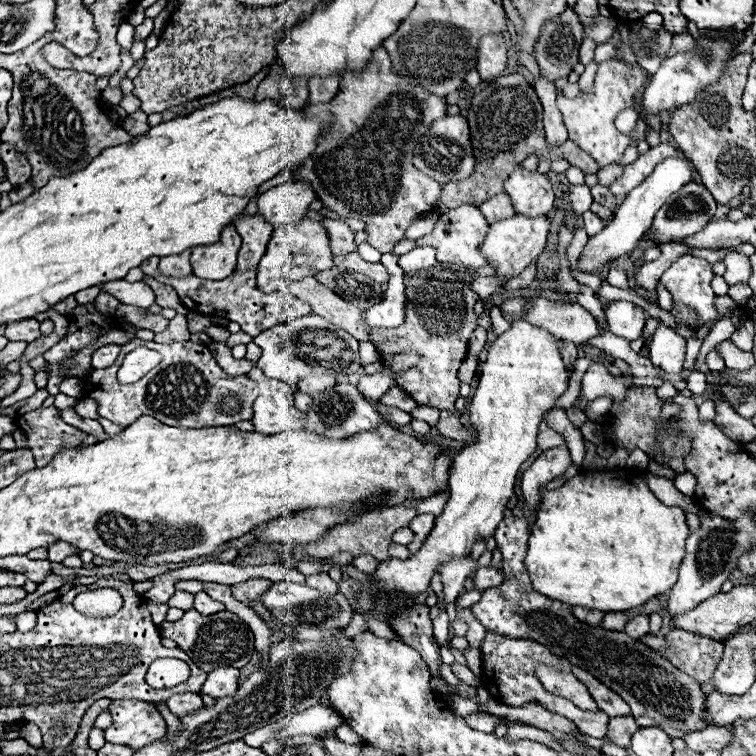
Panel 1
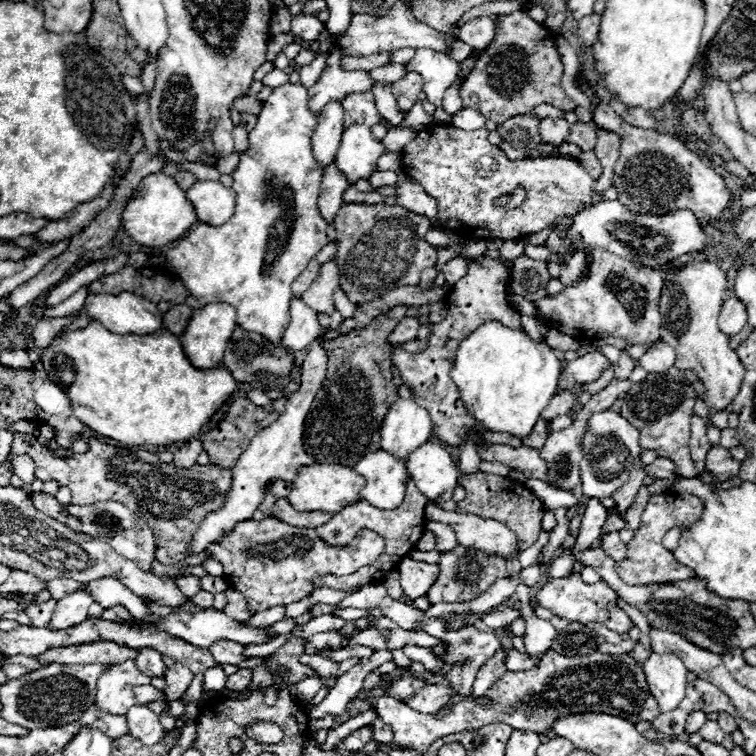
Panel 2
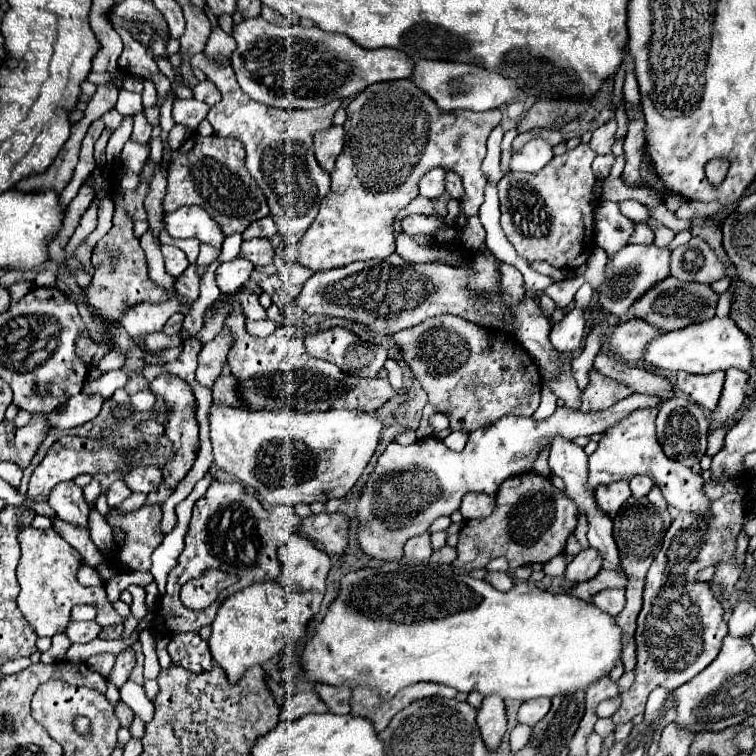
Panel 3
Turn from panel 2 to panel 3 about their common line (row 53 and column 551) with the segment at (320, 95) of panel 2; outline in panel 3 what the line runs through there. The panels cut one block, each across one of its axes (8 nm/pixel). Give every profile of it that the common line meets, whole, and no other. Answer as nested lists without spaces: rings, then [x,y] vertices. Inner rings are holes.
[[[574,308],[560,322],[552,326],[550,342],[558,352],[574,352],[580,348],[580,342],[584,338],[584,328],[586,324],[582,318],[582,310]]]

